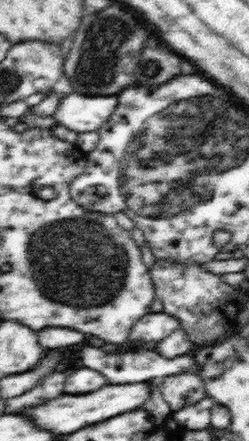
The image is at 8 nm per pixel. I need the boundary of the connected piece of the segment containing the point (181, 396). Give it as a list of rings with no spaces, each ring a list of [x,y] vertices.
[[[188,372],[166,376],[160,382],[160,391],[173,414],[208,397],[202,379]]]

